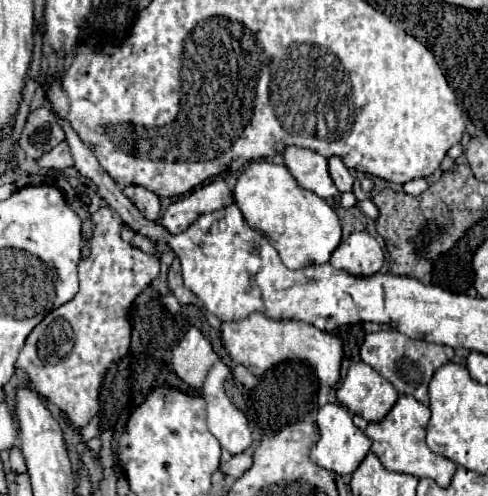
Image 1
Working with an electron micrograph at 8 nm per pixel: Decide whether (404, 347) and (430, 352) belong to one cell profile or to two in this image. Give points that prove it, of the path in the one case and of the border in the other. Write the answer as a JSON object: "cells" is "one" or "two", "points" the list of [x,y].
{"cells":"one","points":[[417,354]]}

